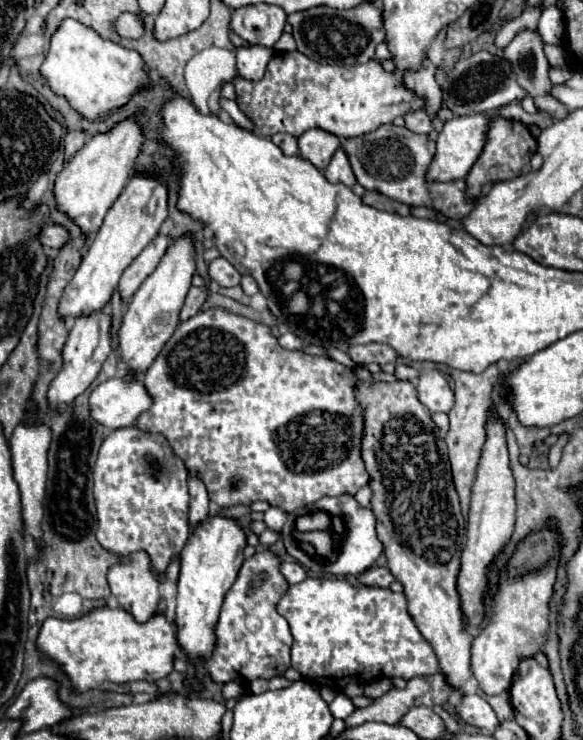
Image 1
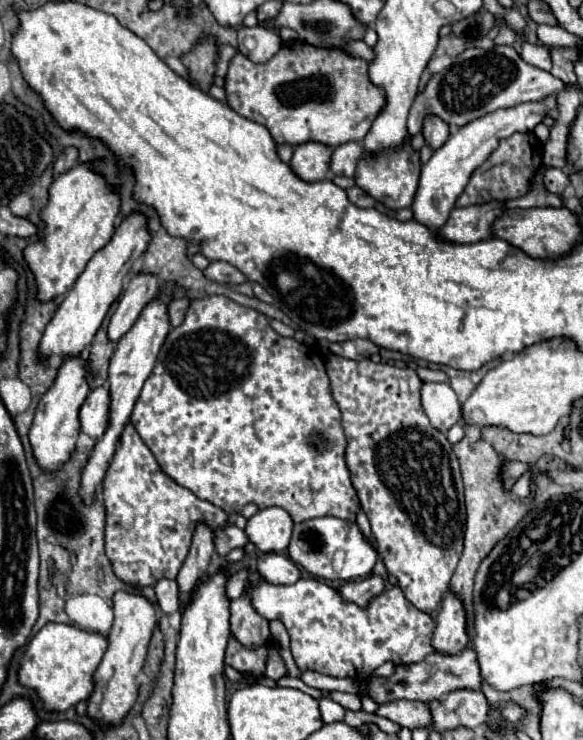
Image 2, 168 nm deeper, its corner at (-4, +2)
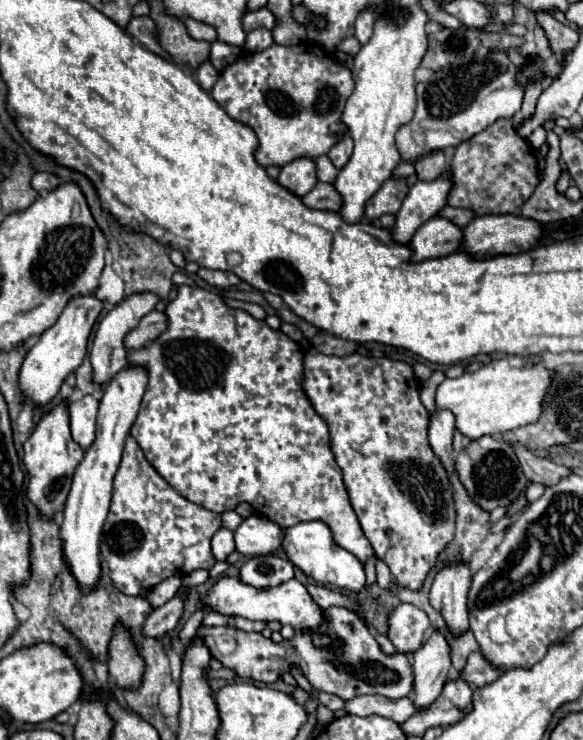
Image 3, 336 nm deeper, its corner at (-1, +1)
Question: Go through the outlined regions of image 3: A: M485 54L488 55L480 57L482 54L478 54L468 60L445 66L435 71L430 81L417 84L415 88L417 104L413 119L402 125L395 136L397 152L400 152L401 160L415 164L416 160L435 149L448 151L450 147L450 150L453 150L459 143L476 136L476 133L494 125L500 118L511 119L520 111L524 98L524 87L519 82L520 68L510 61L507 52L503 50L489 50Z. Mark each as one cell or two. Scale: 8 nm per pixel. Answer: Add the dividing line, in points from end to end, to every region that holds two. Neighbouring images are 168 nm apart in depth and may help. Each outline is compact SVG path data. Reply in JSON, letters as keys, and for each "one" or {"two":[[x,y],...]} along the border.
{"A":"one"}

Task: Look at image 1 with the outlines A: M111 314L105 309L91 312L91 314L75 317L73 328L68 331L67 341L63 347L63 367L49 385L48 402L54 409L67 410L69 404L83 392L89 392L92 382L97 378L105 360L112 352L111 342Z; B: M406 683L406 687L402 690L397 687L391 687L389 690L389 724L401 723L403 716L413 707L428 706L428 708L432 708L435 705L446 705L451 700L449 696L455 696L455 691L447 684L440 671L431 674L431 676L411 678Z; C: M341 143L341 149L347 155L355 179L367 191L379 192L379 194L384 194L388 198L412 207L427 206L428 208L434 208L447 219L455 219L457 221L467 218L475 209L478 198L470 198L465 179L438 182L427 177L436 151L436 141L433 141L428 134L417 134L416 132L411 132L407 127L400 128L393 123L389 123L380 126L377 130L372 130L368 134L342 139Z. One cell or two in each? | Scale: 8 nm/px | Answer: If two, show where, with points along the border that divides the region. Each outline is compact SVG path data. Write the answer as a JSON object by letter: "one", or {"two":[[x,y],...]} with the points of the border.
{"A":"one","B":"one","C":"one"}

